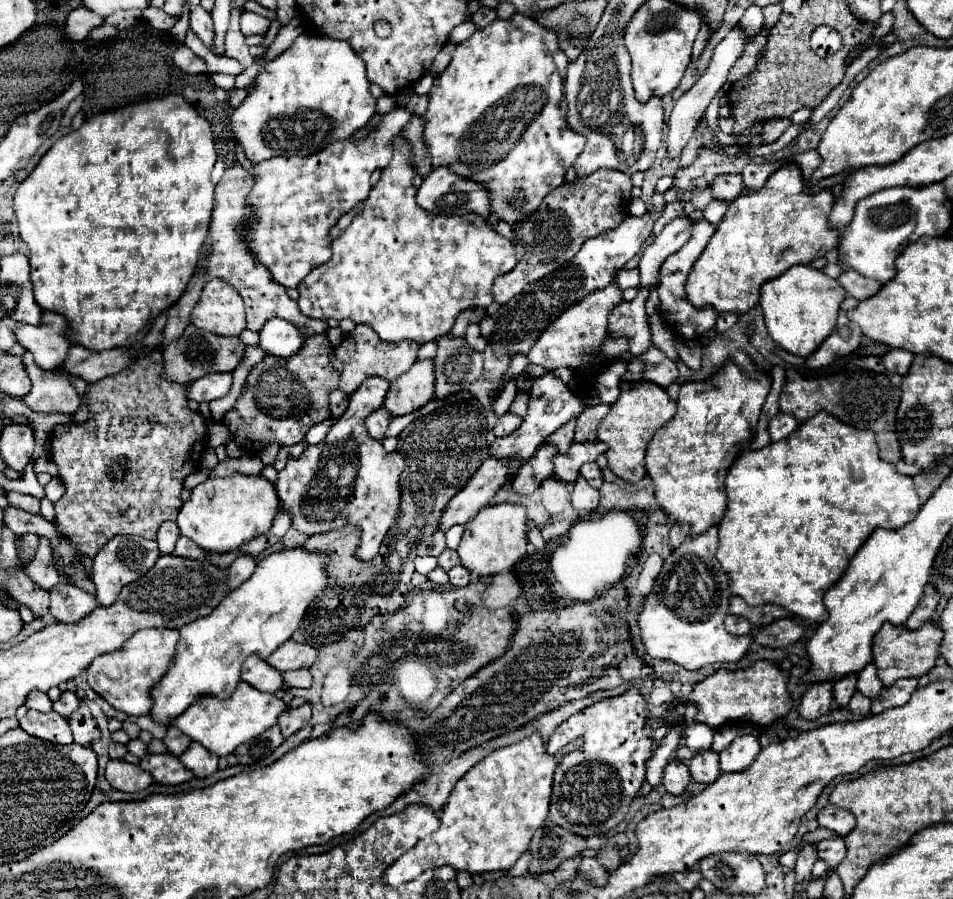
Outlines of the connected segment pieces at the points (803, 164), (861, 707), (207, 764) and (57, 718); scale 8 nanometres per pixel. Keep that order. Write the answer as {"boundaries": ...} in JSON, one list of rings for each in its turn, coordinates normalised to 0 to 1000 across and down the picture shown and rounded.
{"boundaries":[[[[850,167],[841,170],[841,172],[834,172],[834,175],[828,175],[828,179],[838,181],[838,186],[843,188],[843,197],[849,199],[861,182],[863,177],[857,167]]],[[[899,769],[899,771],[893,775],[893,780],[891,780],[891,791],[893,791],[895,795],[899,795],[899,798],[910,798],[912,791],[914,791],[914,778],[908,775],[908,773],[903,773],[903,771]]],[[[200,826],[188,844],[207,864],[219,864],[228,858],[228,840],[217,835],[211,826]]],[[[28,791],[28,795],[20,800],[20,809],[28,813],[30,818],[51,826],[60,826],[60,829],[77,826],[77,818],[75,818],[70,800],[58,791],[51,791],[51,793]]]]}

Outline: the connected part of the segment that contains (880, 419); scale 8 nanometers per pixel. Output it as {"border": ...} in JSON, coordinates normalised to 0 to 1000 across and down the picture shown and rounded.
{"border":[[[916,395],[910,397],[910,406],[908,399],[899,397],[885,413],[857,422],[847,422],[838,413],[826,410],[826,422],[817,444],[817,455],[826,462],[832,462],[838,471],[847,468],[849,464],[853,464],[864,455],[889,473],[914,477],[920,482],[924,508],[933,515],[943,515],[948,506],[939,482],[939,459],[945,446],[945,424],[948,424],[945,417],[933,415],[924,397],[916,397]]]}

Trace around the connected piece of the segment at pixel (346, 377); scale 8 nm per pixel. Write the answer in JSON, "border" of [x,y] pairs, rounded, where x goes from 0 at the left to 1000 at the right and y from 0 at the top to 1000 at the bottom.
{"border":[[[375,362],[373,368],[364,370],[360,382],[356,386],[352,386],[352,397],[360,402],[356,433],[362,437],[370,437],[389,417],[398,417],[398,419],[404,419],[406,424],[412,424],[435,404],[438,390],[440,390],[440,382],[435,382],[435,379],[406,382],[406,379],[400,379],[396,375],[396,370],[391,370],[391,366],[387,366],[385,362]]]}

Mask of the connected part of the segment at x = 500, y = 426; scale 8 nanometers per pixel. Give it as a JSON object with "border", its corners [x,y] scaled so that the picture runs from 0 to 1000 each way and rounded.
{"border":[[[532,457],[530,462],[526,462],[526,464],[522,466],[522,473],[519,473],[517,482],[519,482],[522,486],[530,486],[530,484],[538,482],[538,479],[547,473],[547,468],[549,468],[549,466],[547,466],[545,462],[540,462],[540,459]]]}

